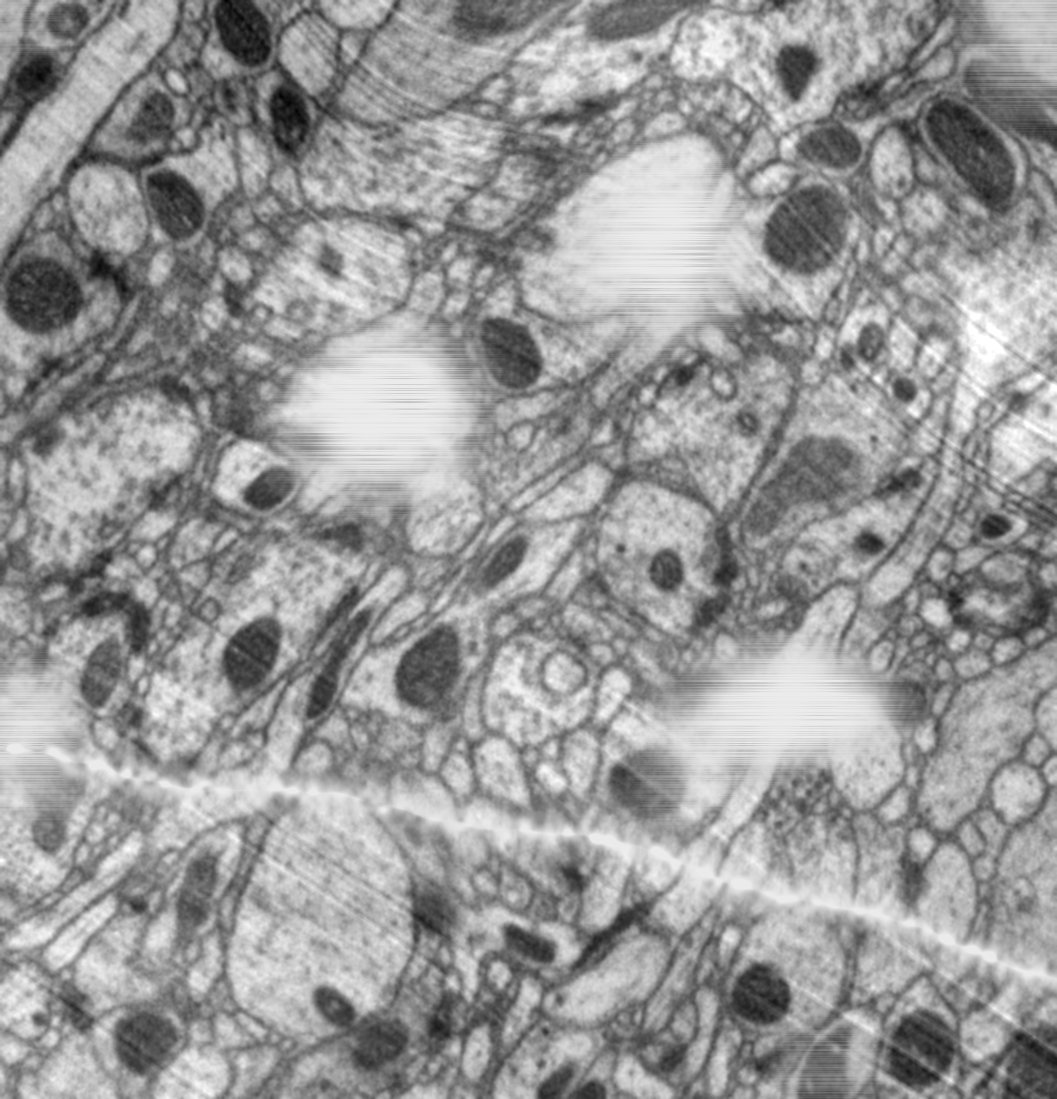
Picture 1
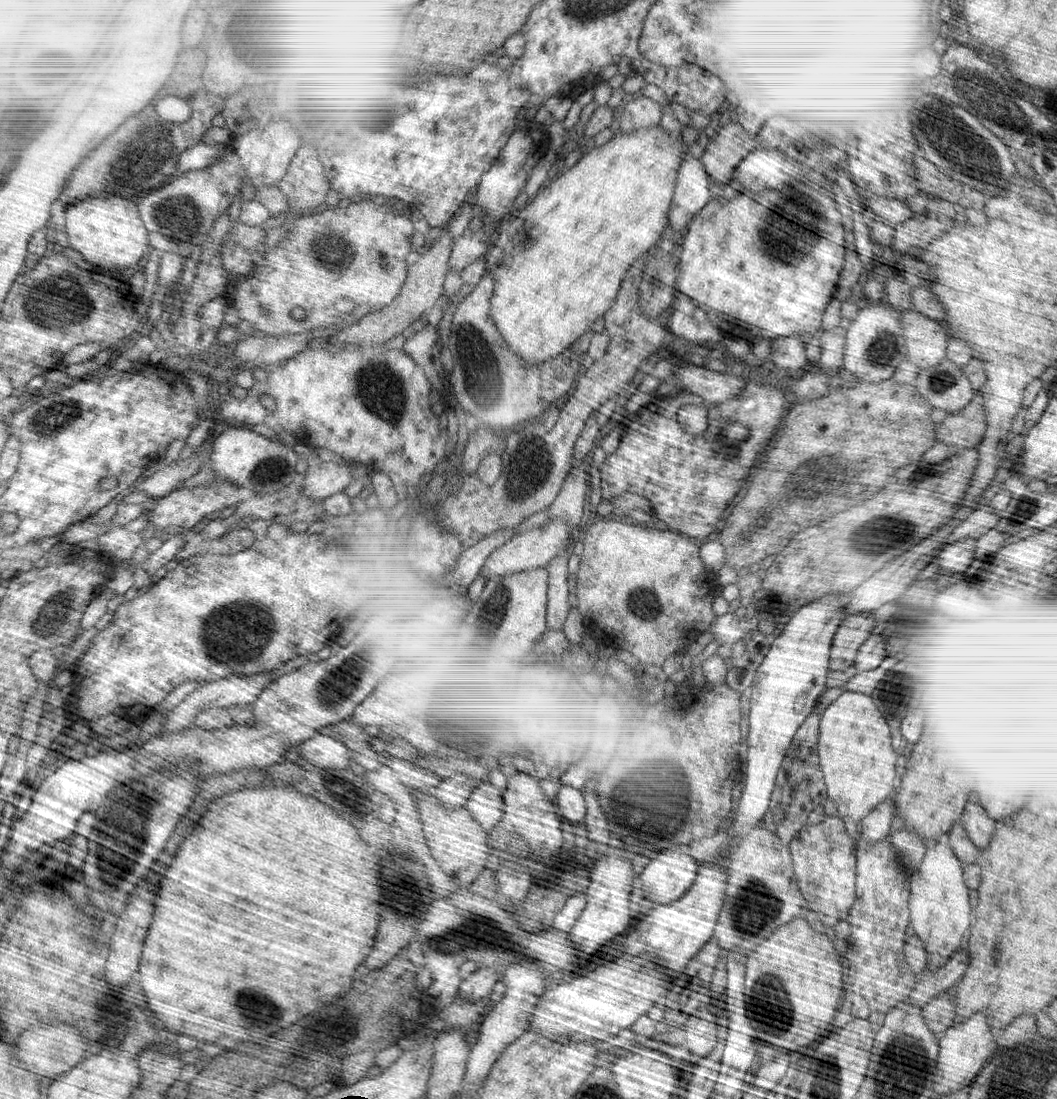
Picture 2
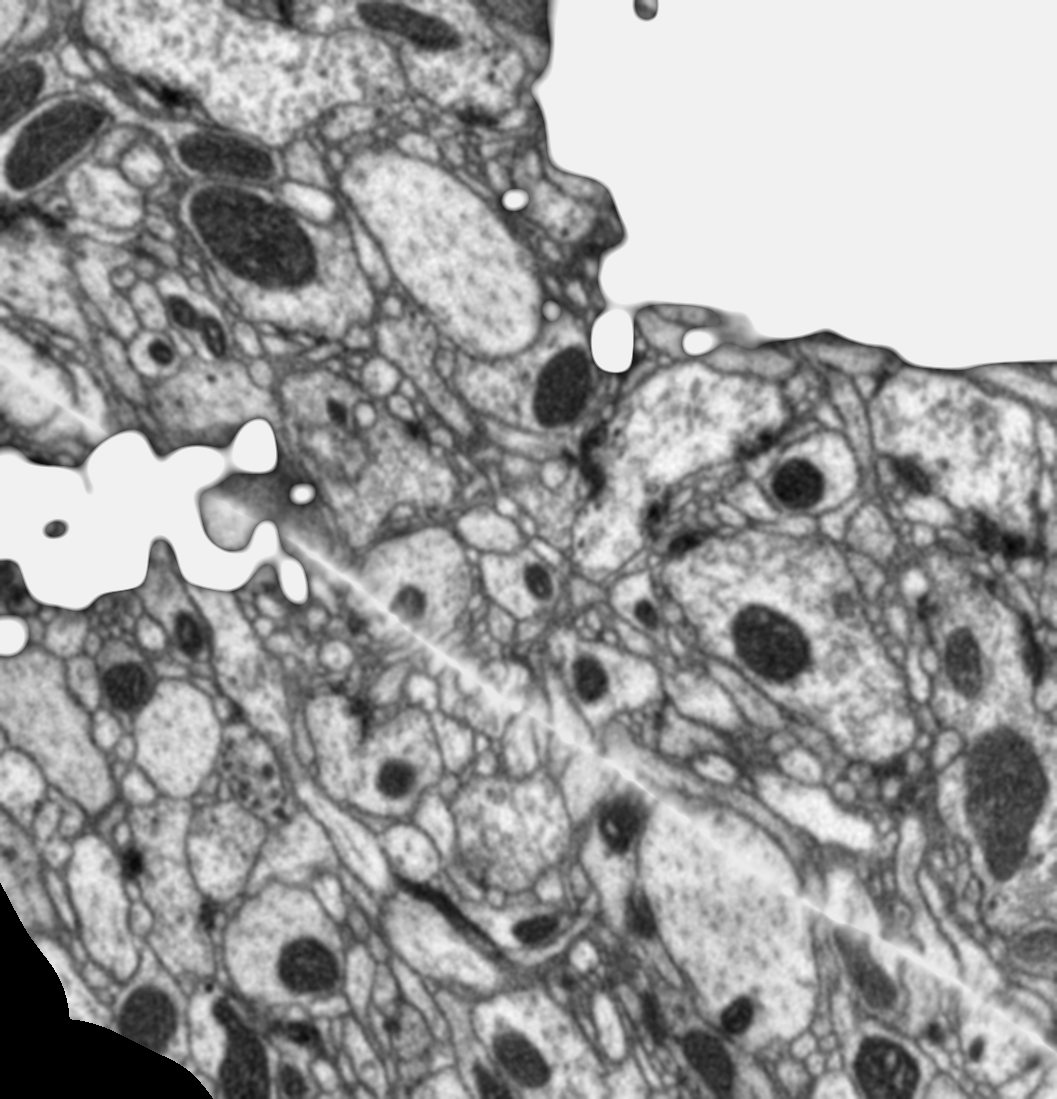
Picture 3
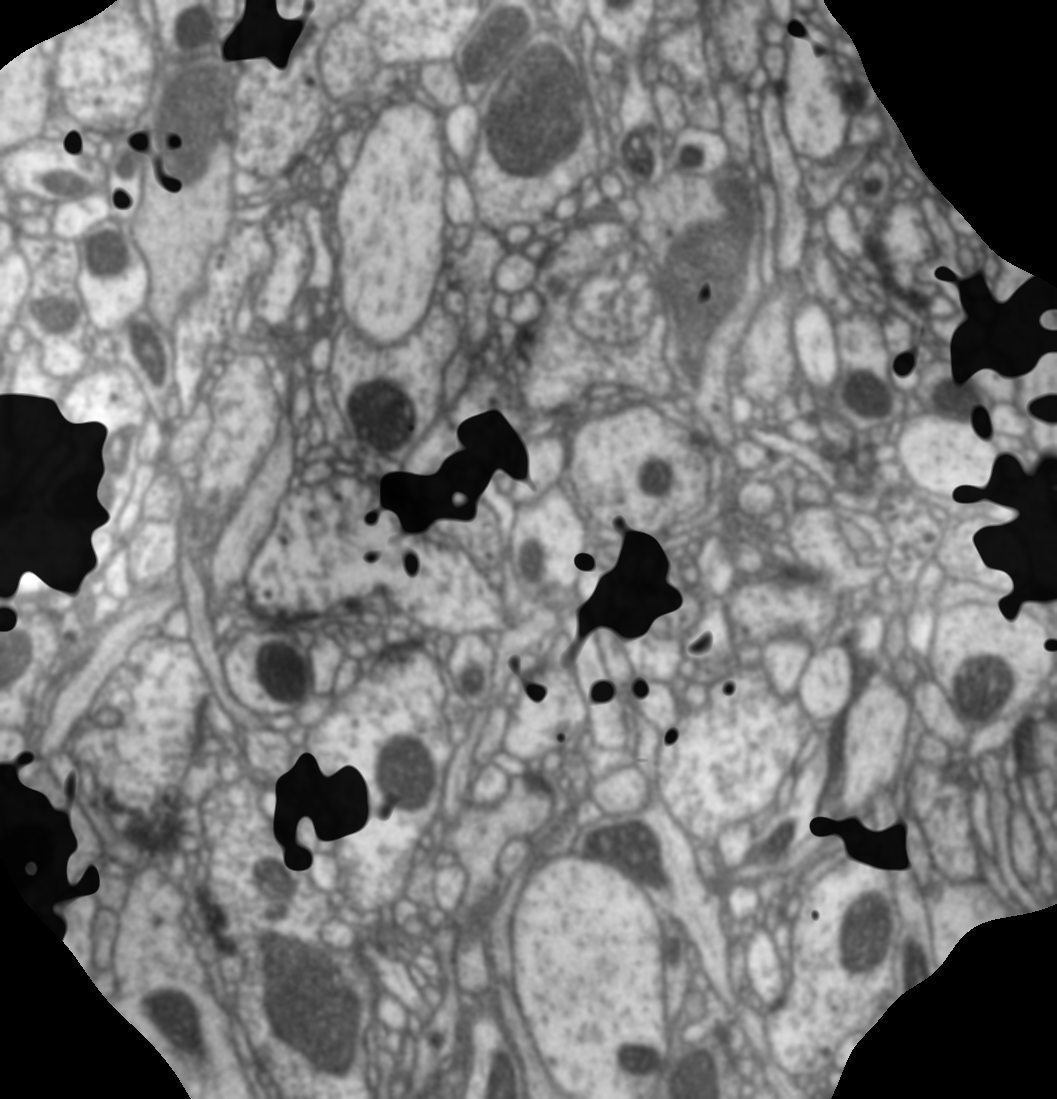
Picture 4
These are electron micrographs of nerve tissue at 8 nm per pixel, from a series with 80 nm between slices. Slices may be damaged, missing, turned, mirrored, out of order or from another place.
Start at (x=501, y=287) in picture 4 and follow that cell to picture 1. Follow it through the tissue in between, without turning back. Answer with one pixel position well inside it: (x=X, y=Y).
(x=713, y=338)

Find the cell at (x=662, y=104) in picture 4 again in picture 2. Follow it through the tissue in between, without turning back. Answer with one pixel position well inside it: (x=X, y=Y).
(x=926, y=337)

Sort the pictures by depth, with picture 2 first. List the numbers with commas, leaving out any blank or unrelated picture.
2, 1, 3, 4

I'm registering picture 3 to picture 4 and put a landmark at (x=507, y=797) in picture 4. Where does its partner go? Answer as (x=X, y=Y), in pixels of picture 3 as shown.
(x=688, y=716)

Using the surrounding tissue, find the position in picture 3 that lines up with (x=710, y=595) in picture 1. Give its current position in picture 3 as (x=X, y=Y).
(x=351, y=607)

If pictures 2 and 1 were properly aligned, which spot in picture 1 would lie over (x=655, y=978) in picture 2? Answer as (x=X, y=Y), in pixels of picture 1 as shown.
(x=640, y=971)

